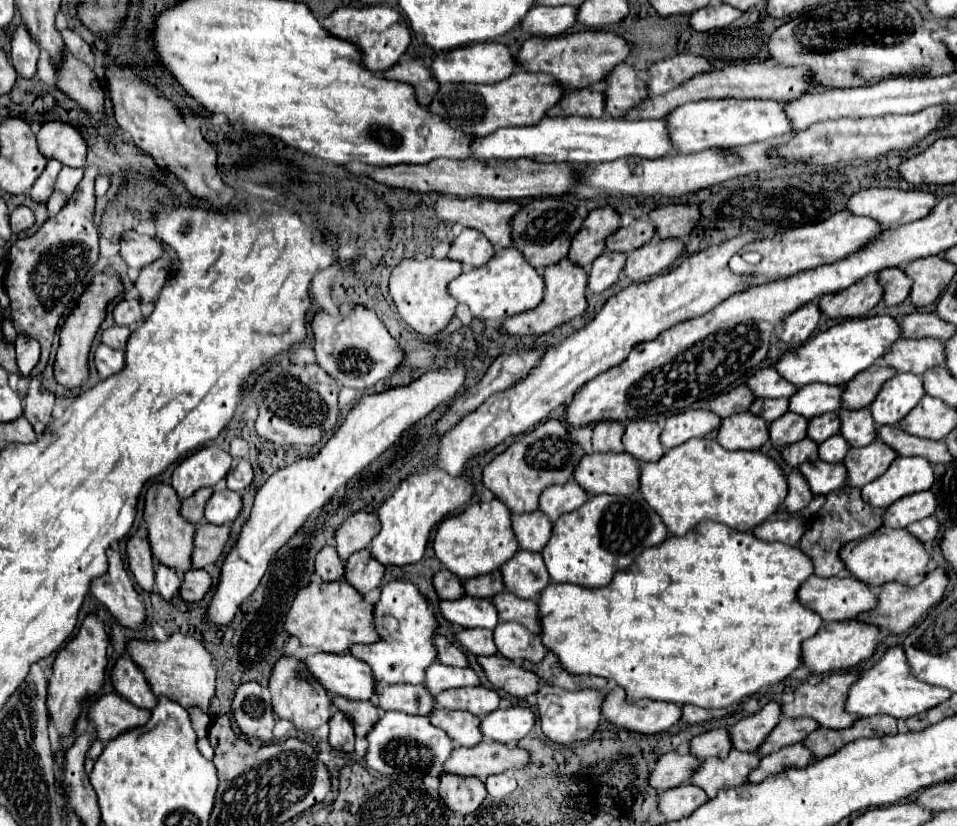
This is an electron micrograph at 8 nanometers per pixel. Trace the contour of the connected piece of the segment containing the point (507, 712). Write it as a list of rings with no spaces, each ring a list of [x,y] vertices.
[[[529,707],[497,709],[481,719],[481,731],[485,737],[501,743],[523,739],[535,725],[535,715]]]

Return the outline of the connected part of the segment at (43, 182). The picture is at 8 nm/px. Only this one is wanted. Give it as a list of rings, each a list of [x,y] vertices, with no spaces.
[[[51,159],[51,161],[47,163],[45,171],[39,175],[39,179],[33,183],[33,187],[31,187],[31,191],[29,191],[31,197],[33,197],[35,201],[45,203],[45,201],[51,197],[51,193],[53,193],[53,185],[55,185],[55,179],[57,179],[59,169],[61,169],[59,161]]]

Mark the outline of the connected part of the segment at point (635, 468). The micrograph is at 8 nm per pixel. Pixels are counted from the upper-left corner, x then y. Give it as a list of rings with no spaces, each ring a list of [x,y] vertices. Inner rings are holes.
[[[593,453],[581,459],[579,469],[575,469],[575,481],[587,489],[589,495],[633,495],[639,491],[639,467],[641,463],[629,453]]]

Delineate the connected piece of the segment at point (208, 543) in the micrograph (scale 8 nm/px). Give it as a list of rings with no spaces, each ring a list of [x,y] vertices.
[[[211,523],[199,525],[197,535],[195,535],[195,551],[191,557],[193,569],[203,569],[203,567],[215,563],[221,557],[225,543],[229,541],[229,535],[231,535],[229,523],[225,523],[225,525],[211,525]]]

